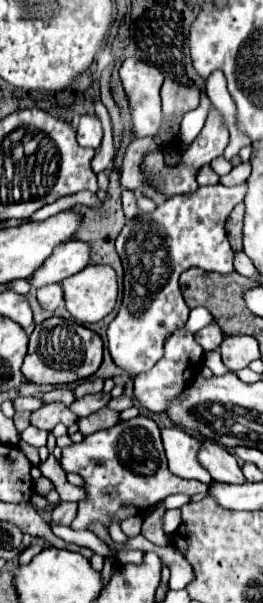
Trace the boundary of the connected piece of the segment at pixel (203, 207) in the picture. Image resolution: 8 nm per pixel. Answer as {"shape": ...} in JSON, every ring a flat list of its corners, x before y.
{"shape":[[215,184,191,194,171,196,155,212,139,212,117,236,117,254,125,270,123,302,107,326,107,342,113,362,129,376,147,372,163,356,163,342,173,332,173,300,183,300,179,290,181,272,189,268,225,275,235,271,235,252,225,234,225,220,233,206,243,202,245,192,245,184,233,188]]}

